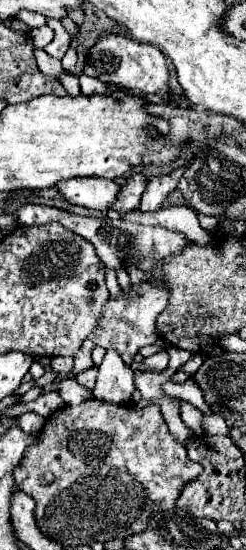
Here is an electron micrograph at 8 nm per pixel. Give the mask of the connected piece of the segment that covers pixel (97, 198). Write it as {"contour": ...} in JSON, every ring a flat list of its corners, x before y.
{"contour":[[80,177,80,179,68,179,68,181,60,181,56,185,56,189,60,191,60,195,74,205,80,207,88,207,88,209,96,209,106,213,118,193,120,193,120,185,116,181,110,179,88,179,88,177]]}

